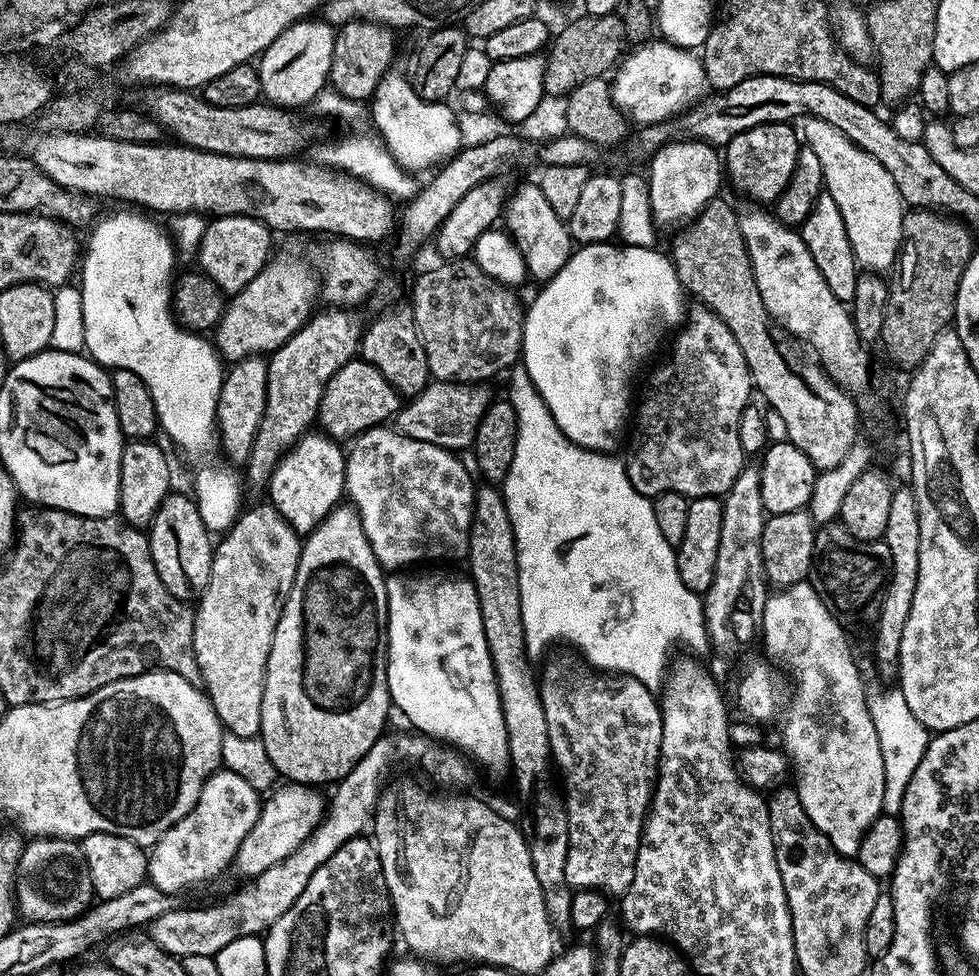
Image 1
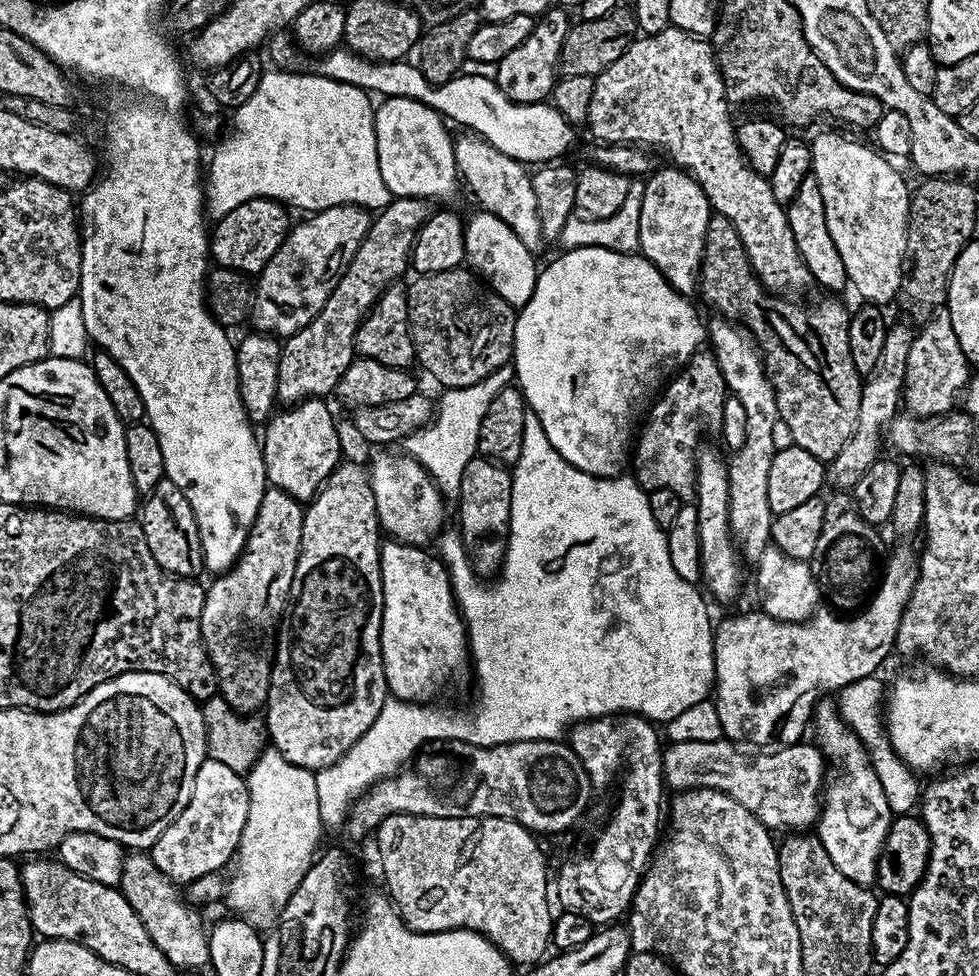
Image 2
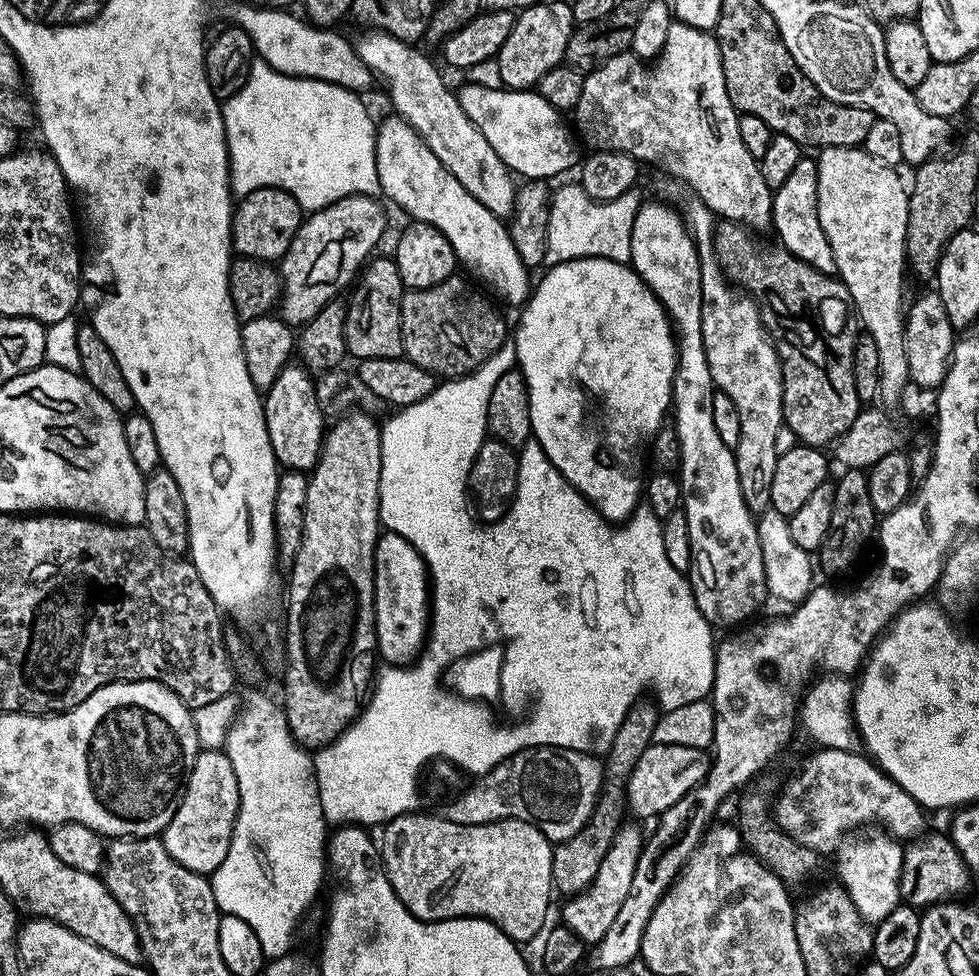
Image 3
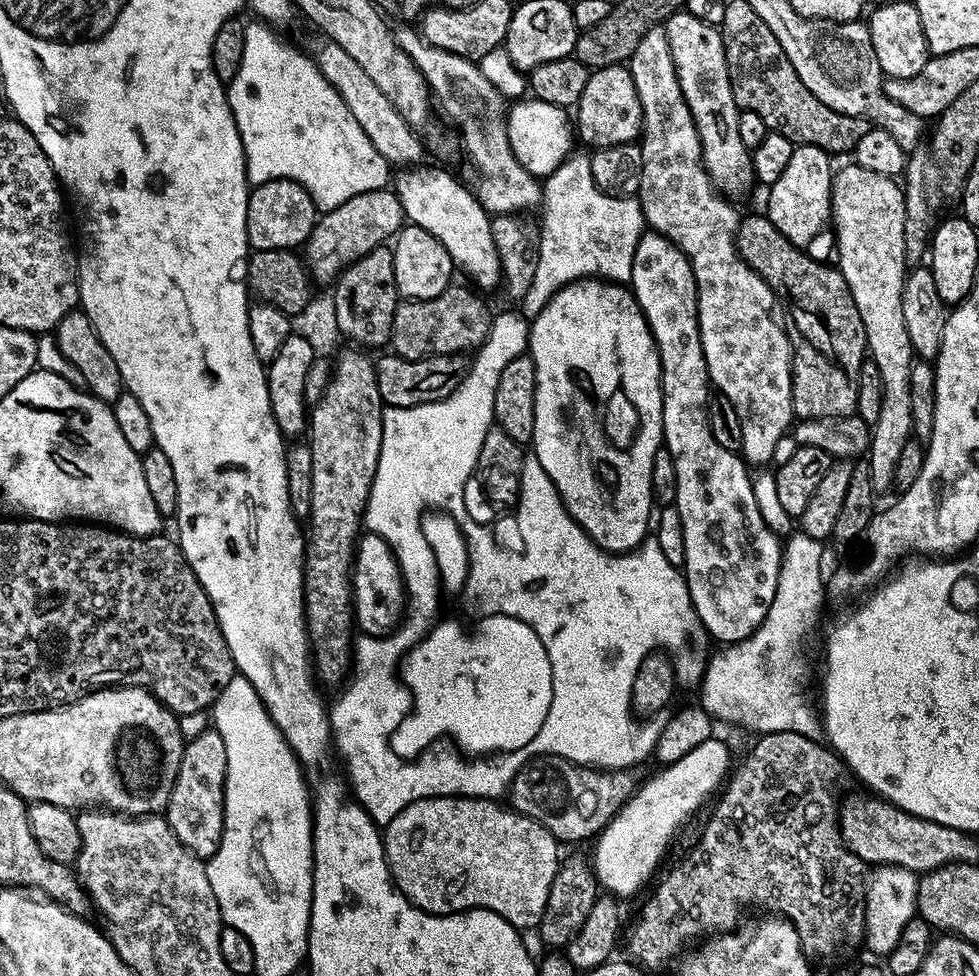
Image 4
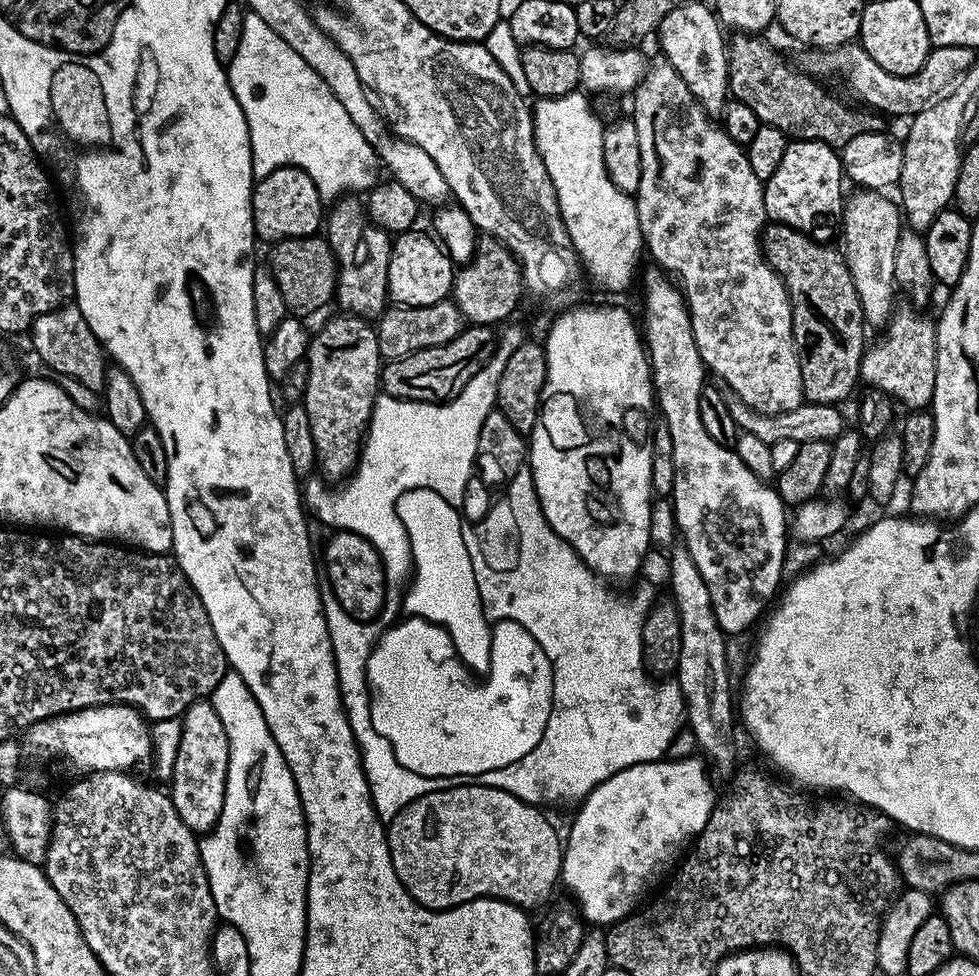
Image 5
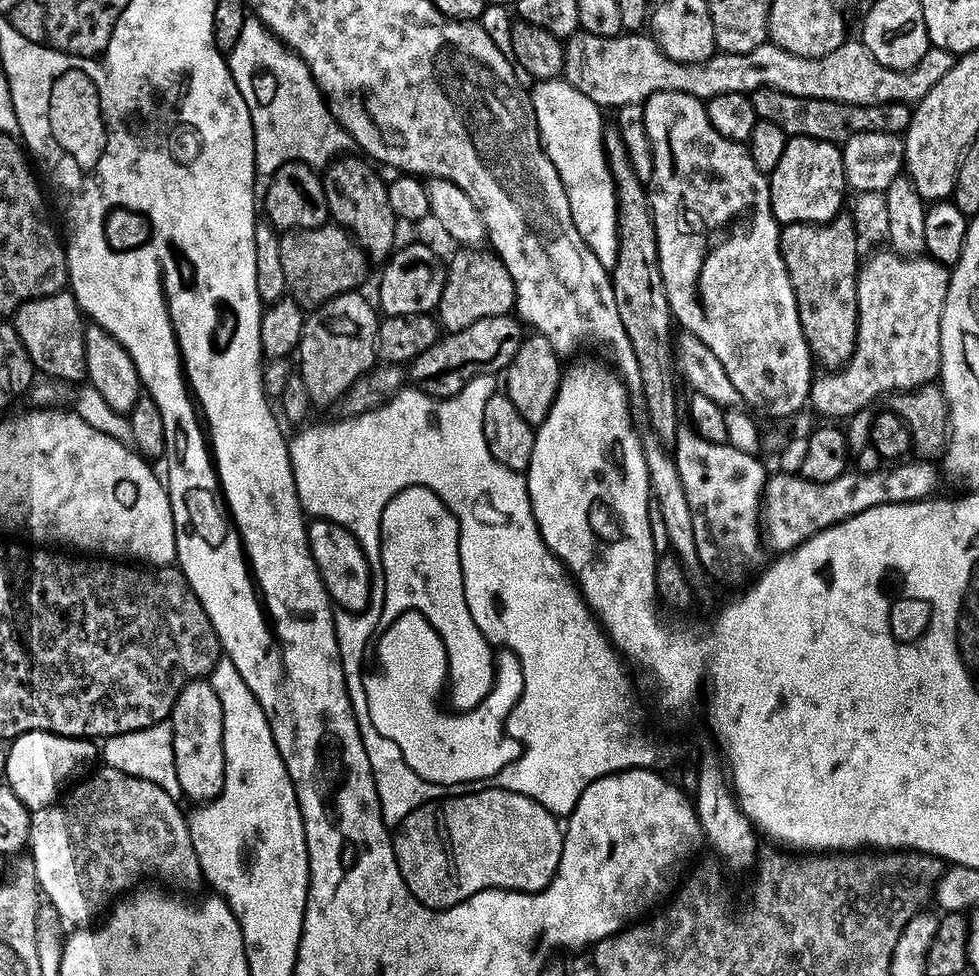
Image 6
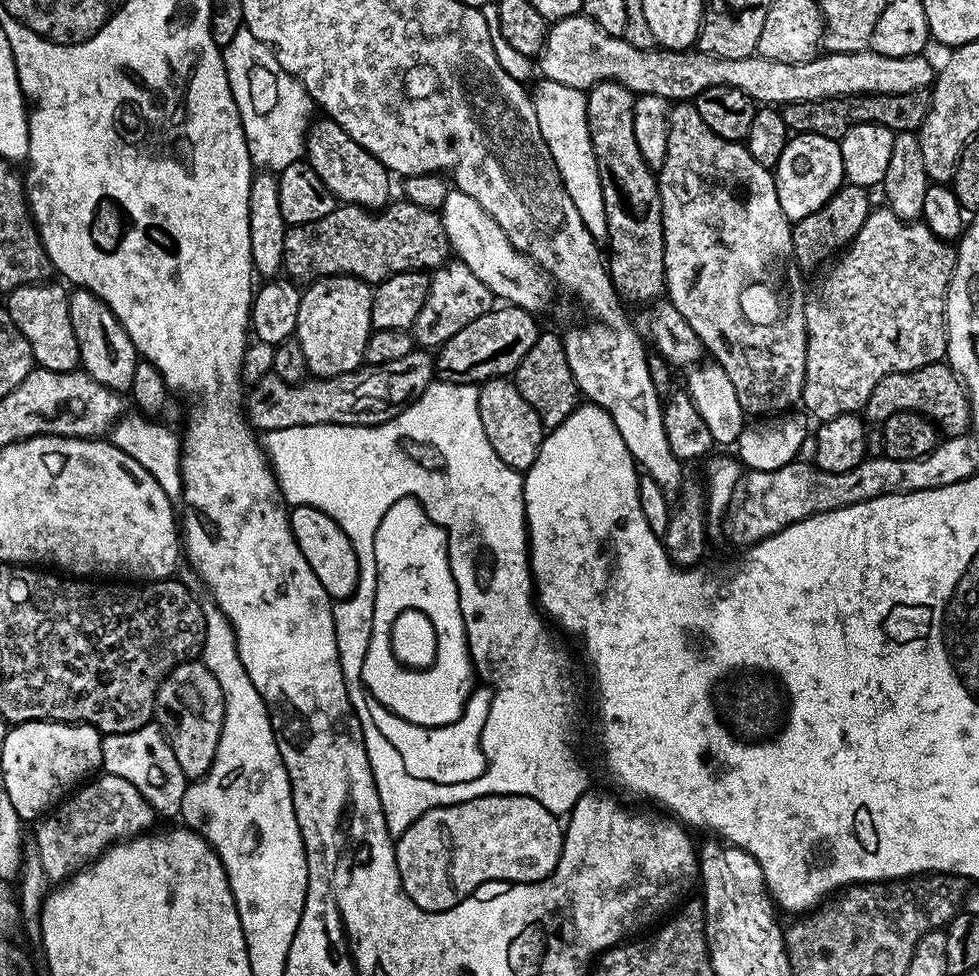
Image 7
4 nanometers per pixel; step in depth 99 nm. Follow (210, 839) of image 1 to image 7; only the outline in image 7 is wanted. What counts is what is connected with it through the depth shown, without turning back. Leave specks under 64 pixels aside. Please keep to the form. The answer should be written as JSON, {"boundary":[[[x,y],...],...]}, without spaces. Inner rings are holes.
{"boundary":[[[202,662],[179,664],[158,686],[154,720],[189,778],[199,778],[210,770],[224,725],[224,695],[218,678]]]}

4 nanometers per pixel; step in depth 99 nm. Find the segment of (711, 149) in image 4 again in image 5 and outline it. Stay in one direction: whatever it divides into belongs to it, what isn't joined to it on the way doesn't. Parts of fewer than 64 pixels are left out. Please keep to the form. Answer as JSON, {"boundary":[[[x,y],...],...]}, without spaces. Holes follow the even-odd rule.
{"boundary":[[[685,2],[678,10],[670,10],[662,18],[658,29],[660,48],[663,59],[674,66],[677,74],[683,78],[691,93],[709,116],[719,117],[727,104],[728,90],[728,44],[725,29],[722,27],[715,11],[704,4]]]}

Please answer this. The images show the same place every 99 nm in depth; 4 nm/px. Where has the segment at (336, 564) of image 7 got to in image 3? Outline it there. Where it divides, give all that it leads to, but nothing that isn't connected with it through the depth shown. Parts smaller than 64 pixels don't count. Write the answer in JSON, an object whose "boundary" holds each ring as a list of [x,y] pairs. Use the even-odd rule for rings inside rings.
{"boundary":[[[385,531],[376,539],[372,559],[374,606],[376,607],[376,651],[381,661],[408,666],[420,655],[430,627],[430,581],[423,558],[397,532]]]}

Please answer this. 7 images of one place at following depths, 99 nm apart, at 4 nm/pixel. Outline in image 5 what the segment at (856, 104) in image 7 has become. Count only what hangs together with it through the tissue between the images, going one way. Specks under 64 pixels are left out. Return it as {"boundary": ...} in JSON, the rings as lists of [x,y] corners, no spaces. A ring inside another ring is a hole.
{"boundary":[[[756,34],[731,37],[728,44],[728,90],[731,99],[746,102],[746,106],[758,114],[761,124],[782,130],[782,134],[792,140],[822,142],[837,150],[843,150],[846,142],[858,138],[858,134],[885,131],[886,120],[881,113],[860,106],[847,108],[836,97],[828,96],[822,85],[811,80],[811,75],[799,76],[794,69],[787,68],[776,57],[775,50],[760,39],[764,38]]]}

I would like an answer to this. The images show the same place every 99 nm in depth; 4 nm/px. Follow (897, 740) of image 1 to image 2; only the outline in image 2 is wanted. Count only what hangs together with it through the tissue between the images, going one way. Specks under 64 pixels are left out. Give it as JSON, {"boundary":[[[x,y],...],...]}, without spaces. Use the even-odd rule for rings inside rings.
{"boundary":[[[868,676],[840,689],[838,698],[842,700],[840,709],[845,723],[860,737],[871,755],[872,769],[878,774],[878,782],[882,782],[882,790],[886,790],[886,802],[890,802],[890,810],[894,814],[911,813],[921,799],[922,784],[916,781],[917,773],[905,764],[888,740],[886,724],[882,719],[882,709],[886,704],[886,684],[876,676]]]}

